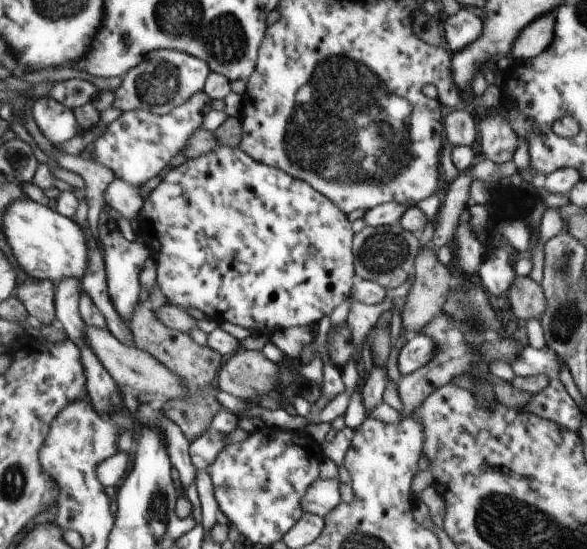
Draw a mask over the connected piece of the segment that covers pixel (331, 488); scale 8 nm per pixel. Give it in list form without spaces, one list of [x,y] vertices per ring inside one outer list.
[[[319,477],[306,489],[300,504],[303,511],[324,518],[339,502],[339,479],[326,480]]]

